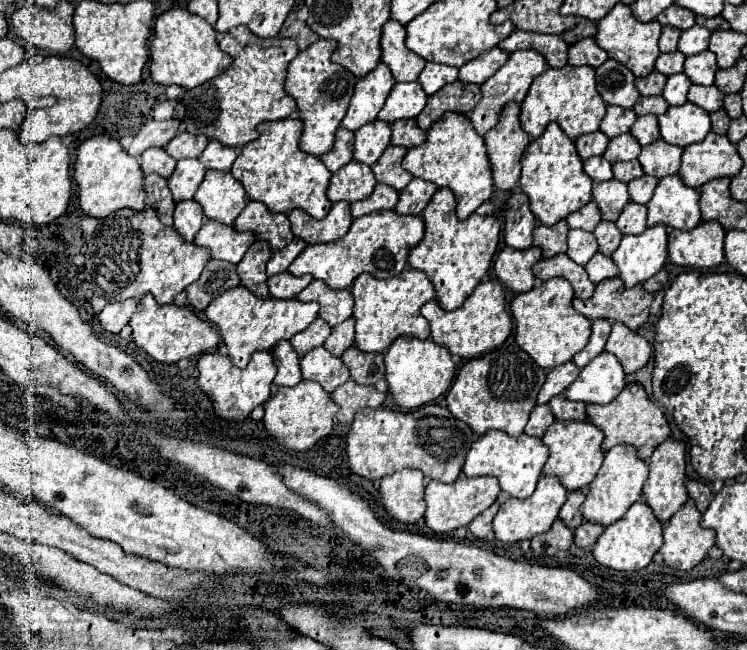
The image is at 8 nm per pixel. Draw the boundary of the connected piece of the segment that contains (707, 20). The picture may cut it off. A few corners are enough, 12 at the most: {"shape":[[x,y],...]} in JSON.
{"shape":[[696,17],[696,23],[716,31],[728,29],[728,21],[718,17]]}

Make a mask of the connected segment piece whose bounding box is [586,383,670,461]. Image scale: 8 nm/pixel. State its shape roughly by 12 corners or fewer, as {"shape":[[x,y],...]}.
{"shape":[[640,383],[586,405],[604,451],[628,443],[642,461],[670,437]]}

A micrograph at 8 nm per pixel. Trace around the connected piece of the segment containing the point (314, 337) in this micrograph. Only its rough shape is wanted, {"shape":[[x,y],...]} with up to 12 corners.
{"shape":[[320,317],[290,339],[290,345],[304,357],[322,347],[330,335],[330,325]]}

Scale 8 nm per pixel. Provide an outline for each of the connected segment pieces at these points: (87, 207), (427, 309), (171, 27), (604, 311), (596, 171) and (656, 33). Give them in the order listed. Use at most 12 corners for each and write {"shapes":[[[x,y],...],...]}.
{"shapes":[[[86,139],[74,179],[84,215],[142,211],[144,175],[116,139]],[[480,283],[454,311],[420,313],[432,341],[474,359],[512,331],[504,289]],[[184,9],[156,17],[150,75],[186,89],[224,73],[216,31]],[[604,279],[590,299],[572,305],[588,319],[620,321],[636,331],[650,315],[652,295]],[[604,157],[584,161],[584,173],[594,181],[612,179],[612,165]],[[628,5],[598,21],[594,39],[636,77],[654,71],[658,21],[640,23]]]}

